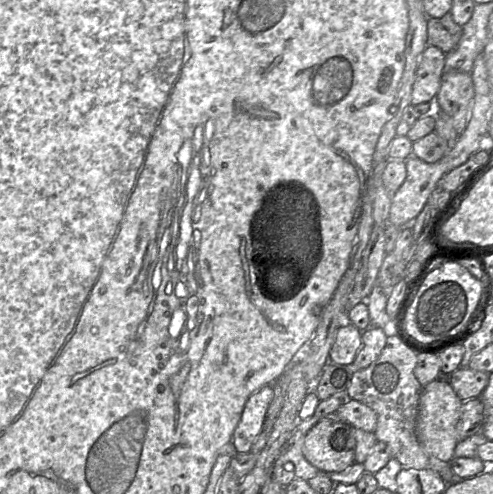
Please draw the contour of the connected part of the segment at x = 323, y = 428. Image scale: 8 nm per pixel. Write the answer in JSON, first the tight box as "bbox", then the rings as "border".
{"bbox":[303,413,355,472],"border":[[[332,413],[320,419],[305,435],[303,454],[320,472],[341,472],[355,463],[353,428]]]}

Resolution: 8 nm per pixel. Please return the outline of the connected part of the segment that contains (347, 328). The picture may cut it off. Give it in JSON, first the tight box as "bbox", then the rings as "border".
{"bbox":[329,323,362,365],"border":[[[344,323],[336,332],[329,353],[329,363],[339,365],[353,364],[362,344],[362,331],[351,323]]]}

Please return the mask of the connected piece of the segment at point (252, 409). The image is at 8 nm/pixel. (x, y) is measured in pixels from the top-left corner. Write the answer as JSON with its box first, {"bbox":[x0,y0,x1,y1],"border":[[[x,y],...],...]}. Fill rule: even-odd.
{"bbox":[231,385,273,453],"border":[[[264,385],[246,401],[231,440],[237,453],[247,453],[251,450],[253,443],[263,429],[266,413],[273,398],[273,386]]]}

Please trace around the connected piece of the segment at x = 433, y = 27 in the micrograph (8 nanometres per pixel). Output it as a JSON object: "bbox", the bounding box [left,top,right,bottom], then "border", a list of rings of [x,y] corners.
{"bbox":[427,12,463,54],"border":[[[449,12],[441,18],[429,18],[427,23],[427,45],[439,48],[445,54],[459,43],[463,26],[458,25]]]}

